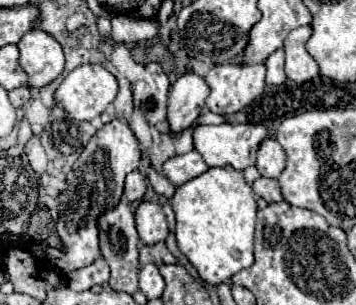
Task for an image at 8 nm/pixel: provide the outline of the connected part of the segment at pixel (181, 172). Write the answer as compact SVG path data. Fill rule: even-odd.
M195 149L163 163L163 175L175 185L183 185L183 183L199 177L207 169L209 169L209 165L201 159L201 155Z

